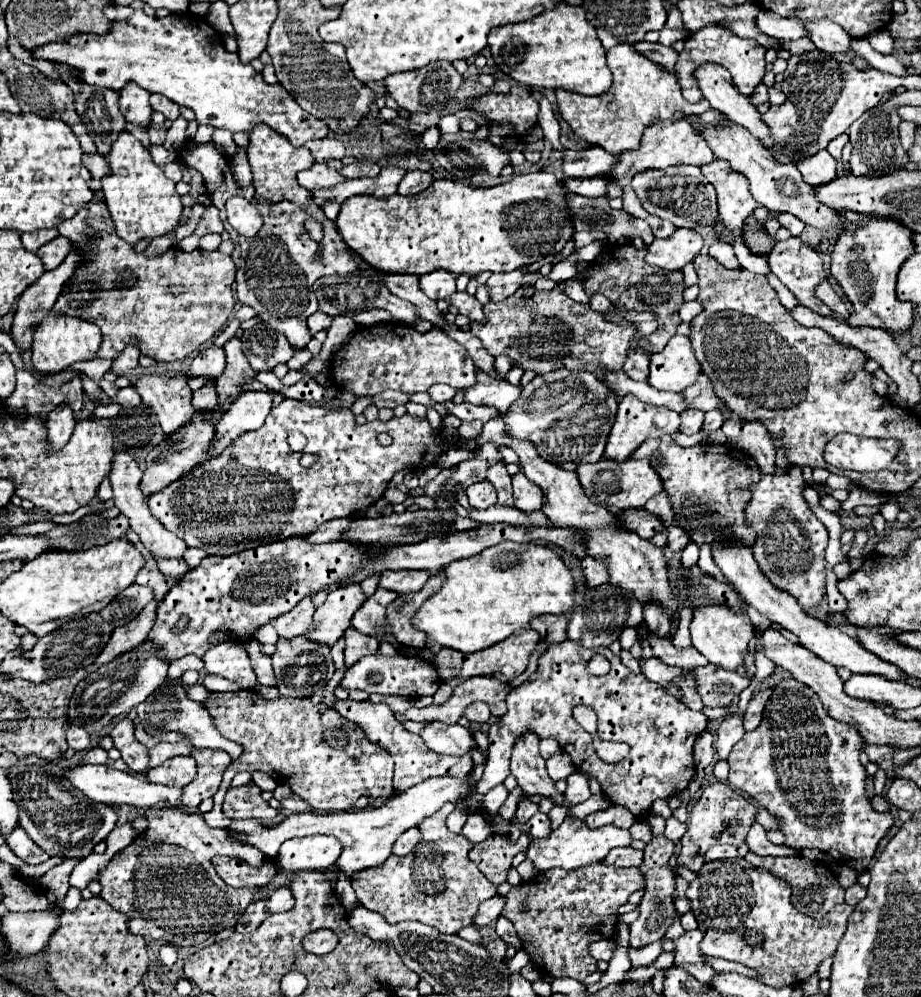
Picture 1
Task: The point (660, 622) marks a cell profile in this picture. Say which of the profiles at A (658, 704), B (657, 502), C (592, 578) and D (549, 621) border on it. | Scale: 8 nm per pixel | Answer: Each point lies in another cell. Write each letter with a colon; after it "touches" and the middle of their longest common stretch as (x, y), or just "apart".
A: apart
B: apart
C: apart
D: apart

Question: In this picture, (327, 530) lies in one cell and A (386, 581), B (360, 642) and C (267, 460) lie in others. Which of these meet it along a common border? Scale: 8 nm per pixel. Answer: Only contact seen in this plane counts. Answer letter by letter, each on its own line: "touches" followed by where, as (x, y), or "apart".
A: apart
B: apart
C: touches (327, 521)

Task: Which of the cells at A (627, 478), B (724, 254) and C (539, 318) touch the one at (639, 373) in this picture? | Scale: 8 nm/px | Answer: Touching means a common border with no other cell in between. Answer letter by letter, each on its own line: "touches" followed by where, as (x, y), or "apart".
A: apart
B: apart
C: touches (624, 360)

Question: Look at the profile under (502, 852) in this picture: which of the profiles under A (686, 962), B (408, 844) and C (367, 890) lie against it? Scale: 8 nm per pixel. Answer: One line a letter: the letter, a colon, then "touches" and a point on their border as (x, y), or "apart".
A: apart
B: apart
C: touches (478, 868)

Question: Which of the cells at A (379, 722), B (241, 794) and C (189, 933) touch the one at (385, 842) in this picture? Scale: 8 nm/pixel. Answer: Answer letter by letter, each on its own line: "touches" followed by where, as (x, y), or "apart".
A: touches (434, 777)
B: touches (247, 818)
C: touches (247, 844)

